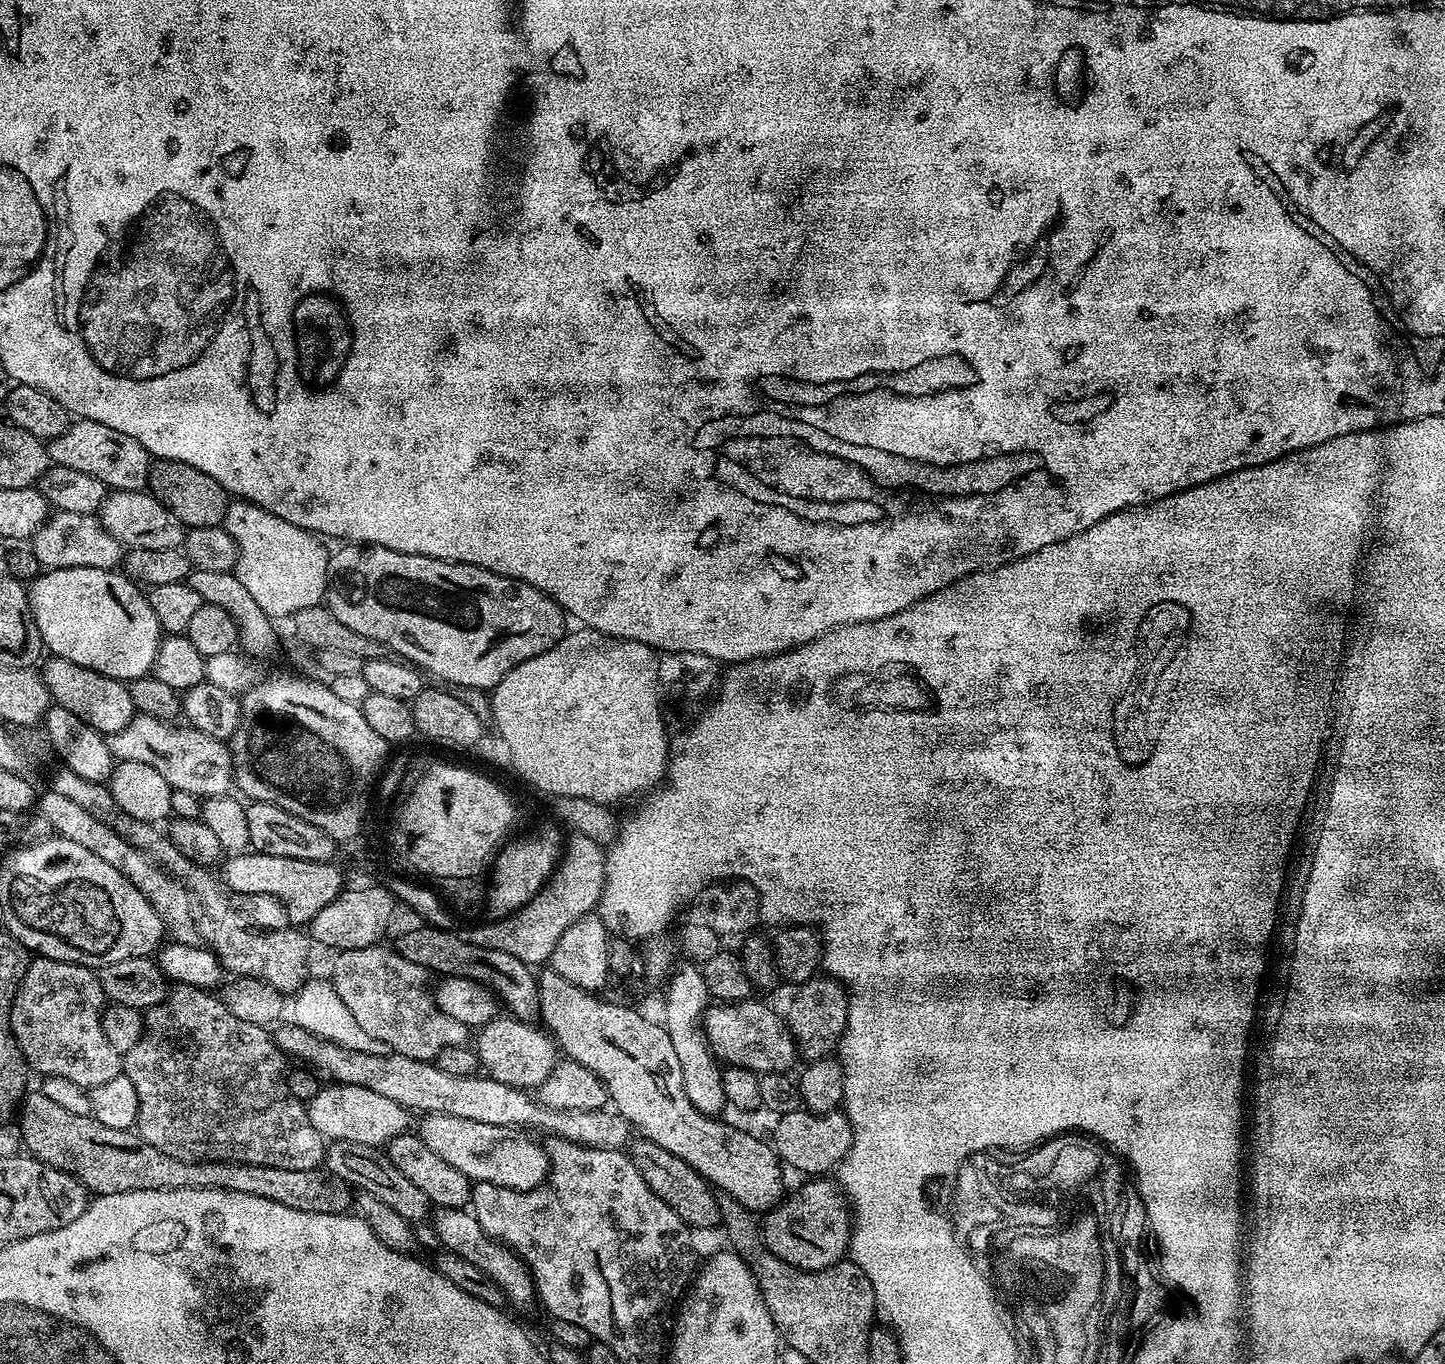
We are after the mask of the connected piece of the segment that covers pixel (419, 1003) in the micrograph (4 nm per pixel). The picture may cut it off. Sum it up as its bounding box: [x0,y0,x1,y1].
[330,946,470,1061]

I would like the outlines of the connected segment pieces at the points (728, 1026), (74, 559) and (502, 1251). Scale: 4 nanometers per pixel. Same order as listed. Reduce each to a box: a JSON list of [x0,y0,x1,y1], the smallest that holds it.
[[702,998,798,1074],[30,511,122,569],[431,1208,537,1308]]

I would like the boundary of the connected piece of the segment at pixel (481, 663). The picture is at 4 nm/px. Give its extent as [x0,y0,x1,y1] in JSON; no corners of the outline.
[326,542,566,690]

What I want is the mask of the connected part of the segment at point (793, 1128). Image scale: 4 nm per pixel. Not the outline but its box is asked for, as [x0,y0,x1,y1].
[770,1110,852,1178]

